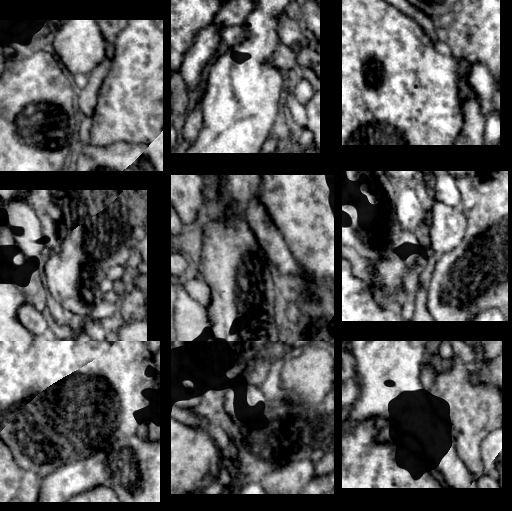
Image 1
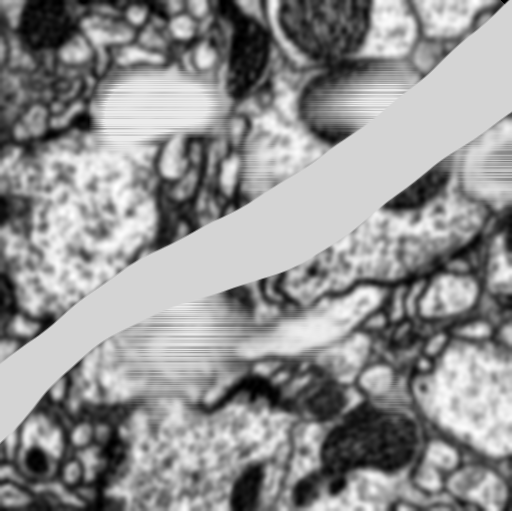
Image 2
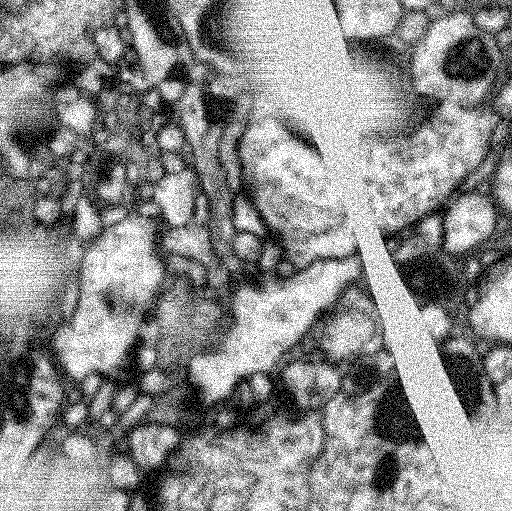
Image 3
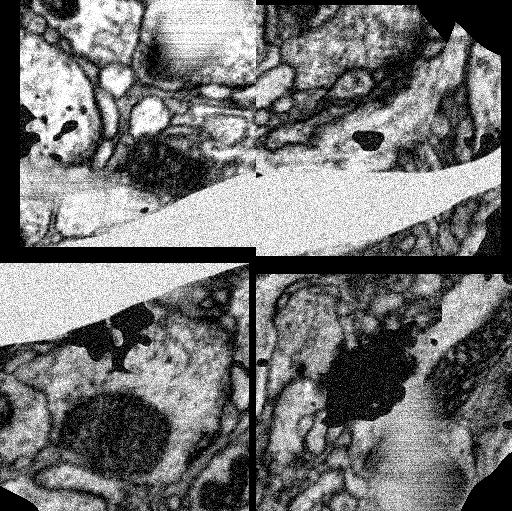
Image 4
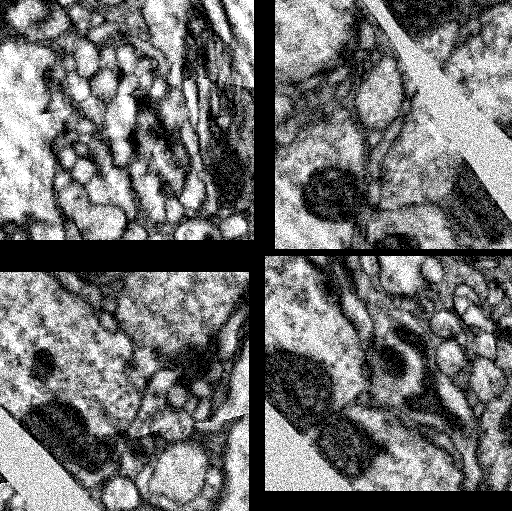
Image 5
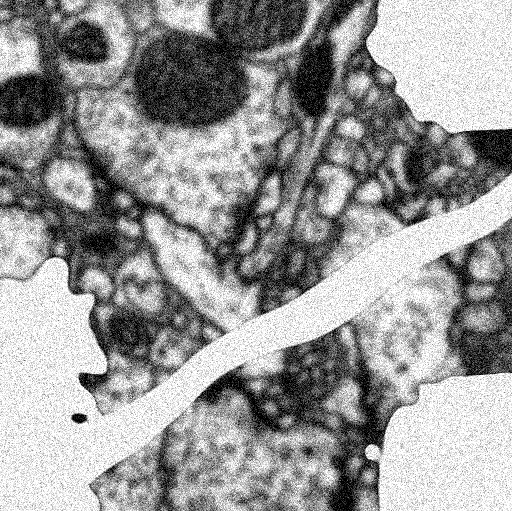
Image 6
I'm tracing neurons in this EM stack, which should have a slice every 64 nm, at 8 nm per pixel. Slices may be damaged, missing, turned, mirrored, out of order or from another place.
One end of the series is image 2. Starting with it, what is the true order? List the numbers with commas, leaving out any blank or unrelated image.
2, 6, 3, 5, 1, 4

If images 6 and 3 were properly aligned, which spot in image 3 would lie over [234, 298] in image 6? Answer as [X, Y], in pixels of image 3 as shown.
[269, 319]

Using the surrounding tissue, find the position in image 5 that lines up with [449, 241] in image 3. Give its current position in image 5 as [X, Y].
[395, 63]

